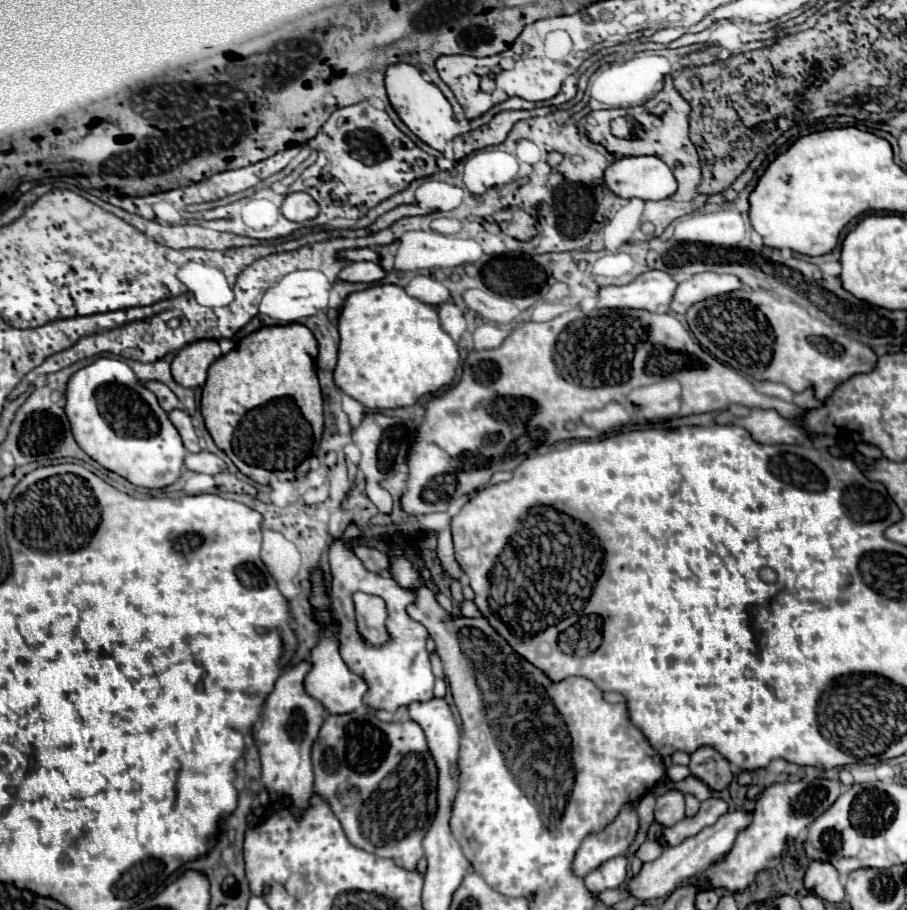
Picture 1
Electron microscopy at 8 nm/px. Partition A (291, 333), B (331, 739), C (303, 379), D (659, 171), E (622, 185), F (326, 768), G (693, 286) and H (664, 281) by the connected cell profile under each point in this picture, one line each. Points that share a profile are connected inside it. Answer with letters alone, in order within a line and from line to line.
A C
B F
D E
G
H

